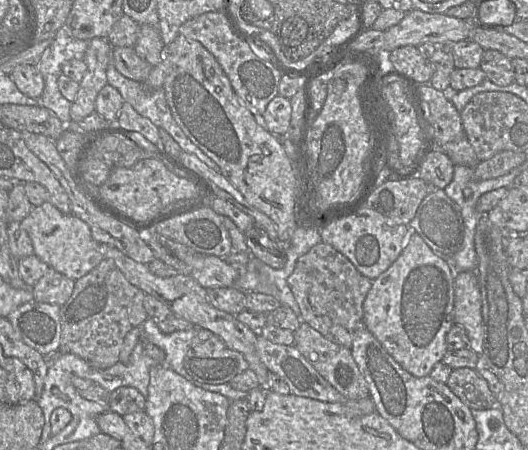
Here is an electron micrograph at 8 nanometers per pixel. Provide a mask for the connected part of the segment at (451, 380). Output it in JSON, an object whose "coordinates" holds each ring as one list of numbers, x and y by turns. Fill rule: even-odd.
{"coordinates":[[452,369,446,385,470,410,486,410,496,405,487,381,475,369]]}

